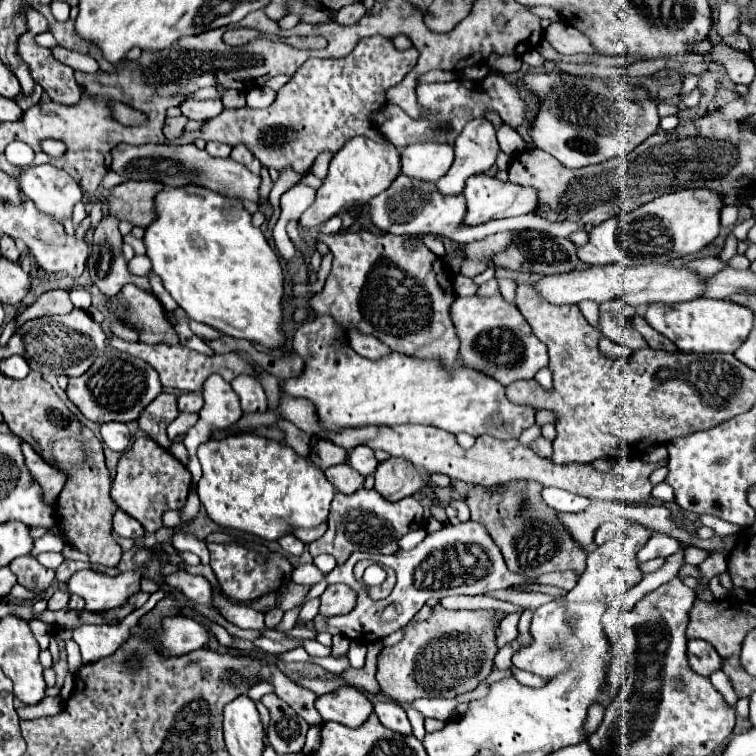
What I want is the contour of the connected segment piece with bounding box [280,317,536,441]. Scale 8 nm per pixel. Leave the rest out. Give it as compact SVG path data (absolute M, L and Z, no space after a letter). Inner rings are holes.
M318 317L312 321L306 321L296 333L294 333L294 351L304 359L304 369L298 377L284 379L280 389L290 397L304 397L314 403L318 423L326 433L340 433L342 429L350 427L366 427L366 425L404 425L404 423L420 423L420 425L432 425L450 433L468 433L472 437L478 435L494 435L496 439L508 441L518 439L520 433L534 425L534 411L526 405L514 405L506 399L504 387L486 377L478 375L478 371L470 371L462 365L458 365L452 373L434 361L420 361L402 353L390 353L386 359L370 361L366 357L360 357L352 347L336 343L340 335L340 327L330 317Z

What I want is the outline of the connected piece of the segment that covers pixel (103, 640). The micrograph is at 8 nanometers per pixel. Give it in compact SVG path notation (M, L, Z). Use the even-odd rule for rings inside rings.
M160 587L156 593L150 595L148 603L142 609L130 613L116 625L82 625L74 629L72 639L80 645L82 661L94 663L112 655L130 637L130 627L134 627L134 623L138 623L144 611L150 611L164 595L166 595L166 587Z

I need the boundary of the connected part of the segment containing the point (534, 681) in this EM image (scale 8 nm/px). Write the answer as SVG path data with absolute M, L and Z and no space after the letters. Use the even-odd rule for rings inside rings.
M516 667L512 669L512 673L514 673L514 677L516 677L520 683L524 683L524 685L528 685L528 687L542 687L542 685L546 685L546 679L538 677L538 675L532 675L532 673L526 673L526 671L518 671Z

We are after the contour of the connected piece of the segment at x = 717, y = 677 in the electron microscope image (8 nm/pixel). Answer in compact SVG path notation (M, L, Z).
M716 671L716 673L710 675L708 679L710 679L712 685L722 693L722 697L726 699L726 703L728 703L730 707L734 707L734 705L736 705L736 697L734 697L734 693L732 693L730 681L726 681L726 675L722 675L722 671Z

